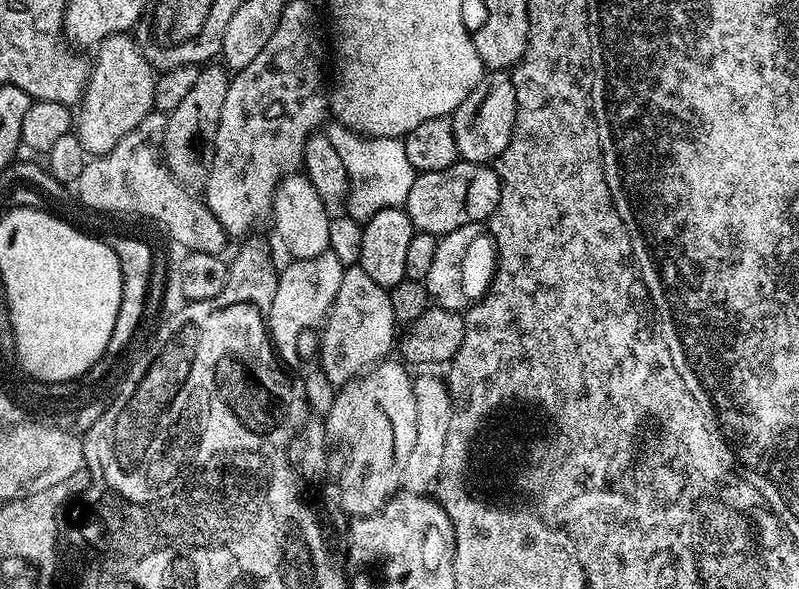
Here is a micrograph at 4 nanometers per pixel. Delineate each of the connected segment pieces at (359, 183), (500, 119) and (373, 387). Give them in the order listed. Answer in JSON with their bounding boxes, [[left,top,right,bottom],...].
[[326,122,418,222],[451,71,516,165],[327,359,418,518]]

